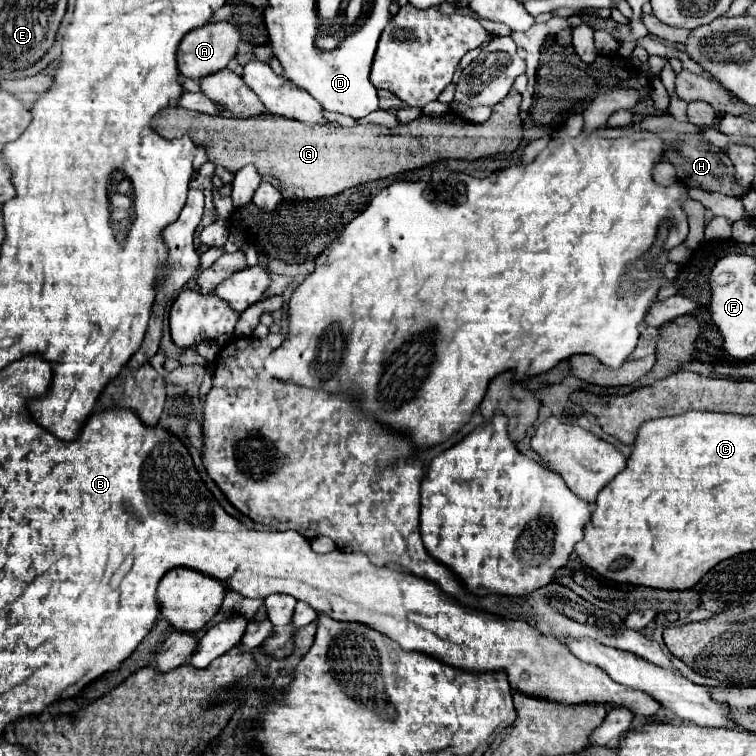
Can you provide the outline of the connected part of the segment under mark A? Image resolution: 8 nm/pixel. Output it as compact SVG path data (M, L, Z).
M228 21L206 23L202 27L192 29L192 33L188 33L188 37L184 37L180 41L180 47L176 53L180 75L188 77L188 79L200 79L200 77L206 77L208 73L216 73L216 71L224 69L234 59L238 43L240 43L240 33Z

